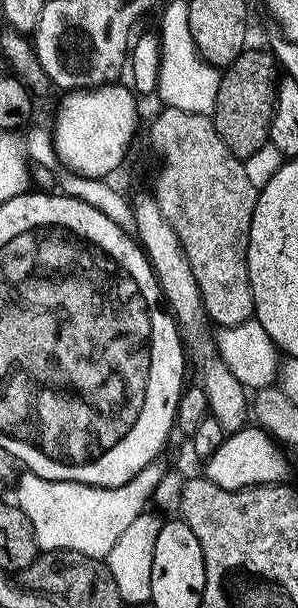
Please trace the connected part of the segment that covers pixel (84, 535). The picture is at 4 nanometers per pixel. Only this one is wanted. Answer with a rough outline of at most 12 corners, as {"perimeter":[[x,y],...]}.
{"perimeter":[[164,467],[120,486],[20,473],[40,551],[106,559]]}

